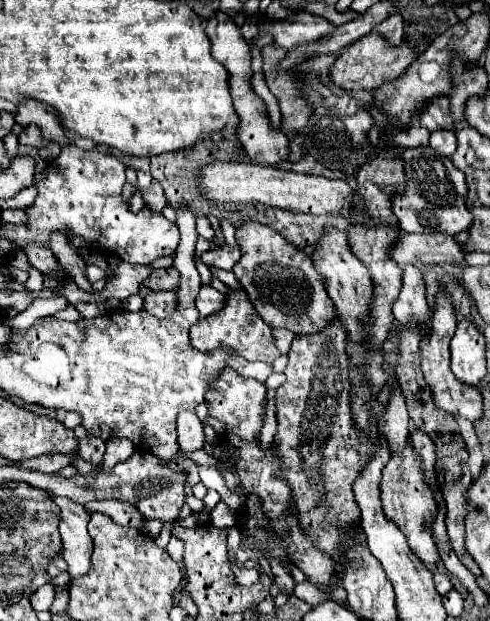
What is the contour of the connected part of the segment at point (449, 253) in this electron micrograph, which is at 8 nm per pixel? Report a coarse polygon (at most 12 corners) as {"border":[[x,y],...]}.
{"border":[[398,233],[390,259],[400,267],[452,263],[464,253],[446,233]]}

